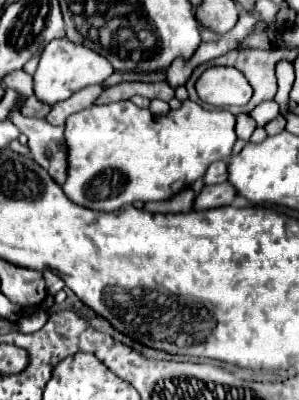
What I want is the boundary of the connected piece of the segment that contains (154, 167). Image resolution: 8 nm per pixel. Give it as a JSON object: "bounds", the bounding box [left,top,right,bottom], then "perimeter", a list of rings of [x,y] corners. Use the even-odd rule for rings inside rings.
{"bounds":[63,100,237,212],"perimeter":[[[185,100],[181,108],[169,110],[165,116],[155,116],[149,110],[137,108],[133,102],[113,102],[105,106],[91,106],[67,120],[65,140],[69,148],[69,176],[63,184],[67,198],[79,206],[113,212],[131,202],[165,202],[195,180],[203,178],[209,164],[227,160],[237,140],[235,116],[229,110],[205,110],[199,104]]]}

